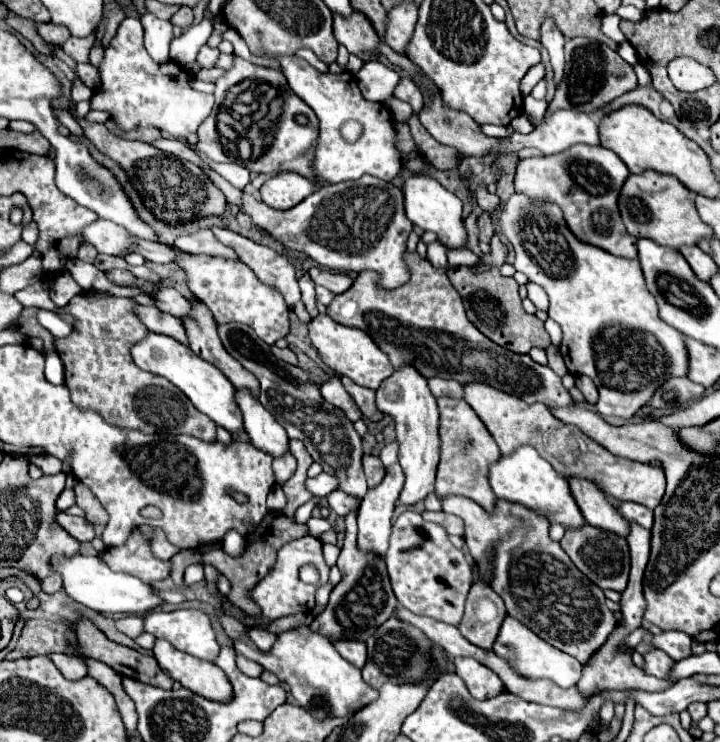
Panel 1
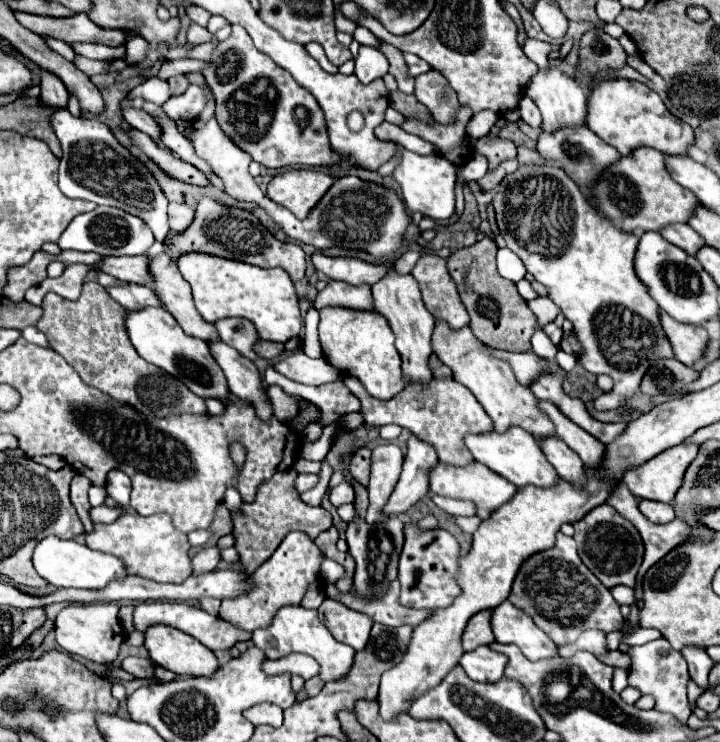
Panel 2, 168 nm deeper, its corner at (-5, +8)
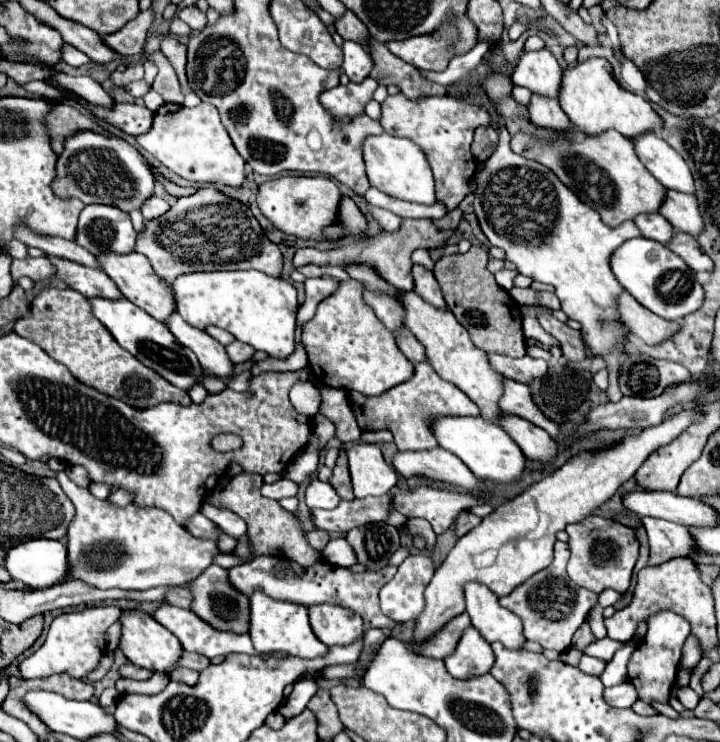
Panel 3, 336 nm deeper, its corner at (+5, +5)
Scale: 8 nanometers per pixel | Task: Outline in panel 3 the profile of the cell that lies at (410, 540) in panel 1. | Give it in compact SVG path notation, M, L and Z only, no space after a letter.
M429 555L407 557L395 577L381 589L381 611L397 623L417 619L425 609L423 591L433 573L435 569Z

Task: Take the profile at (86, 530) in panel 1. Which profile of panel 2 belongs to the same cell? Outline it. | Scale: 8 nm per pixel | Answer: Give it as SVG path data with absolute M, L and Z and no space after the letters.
M103 504L103 506L91 508L91 510L89 510L89 518L91 518L93 524L99 524L99 522L101 522L101 524L105 524L105 522L109 524L109 522L113 522L113 520L119 516L119 512L121 512L119 508L115 508L115 506L105 506L105 504Z

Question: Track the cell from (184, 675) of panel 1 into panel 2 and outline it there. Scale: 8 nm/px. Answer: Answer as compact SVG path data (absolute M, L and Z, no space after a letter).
M171 626L147 628L145 646L155 664L179 676L211 676L219 670L219 660L209 648Z

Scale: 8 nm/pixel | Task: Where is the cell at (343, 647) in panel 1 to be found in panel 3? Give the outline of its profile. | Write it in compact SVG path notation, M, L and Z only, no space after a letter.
M331 603L309 607L309 621L317 639L327 647L349 645L365 629L361 615L349 611L347 607L337 607Z

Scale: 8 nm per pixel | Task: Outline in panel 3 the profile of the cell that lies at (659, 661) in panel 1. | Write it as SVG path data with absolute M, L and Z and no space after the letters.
M659 611L657 615L651 615L647 623L649 623L649 631L639 641L639 647L635 649L635 653L631 655L629 665L627 665L629 667L629 683L637 689L641 701L667 703L667 695L673 689L675 675L679 669L681 647L683 647L687 635L691 633L691 627L689 627L687 619L683 619L681 615L677 615L673 611Z

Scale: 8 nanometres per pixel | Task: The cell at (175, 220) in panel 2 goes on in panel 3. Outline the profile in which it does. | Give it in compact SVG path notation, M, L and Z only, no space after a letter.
M151 195L143 205L141 205L141 213L145 219L155 219L155 217L161 217L165 211L169 209L169 203L159 199L157 195Z

